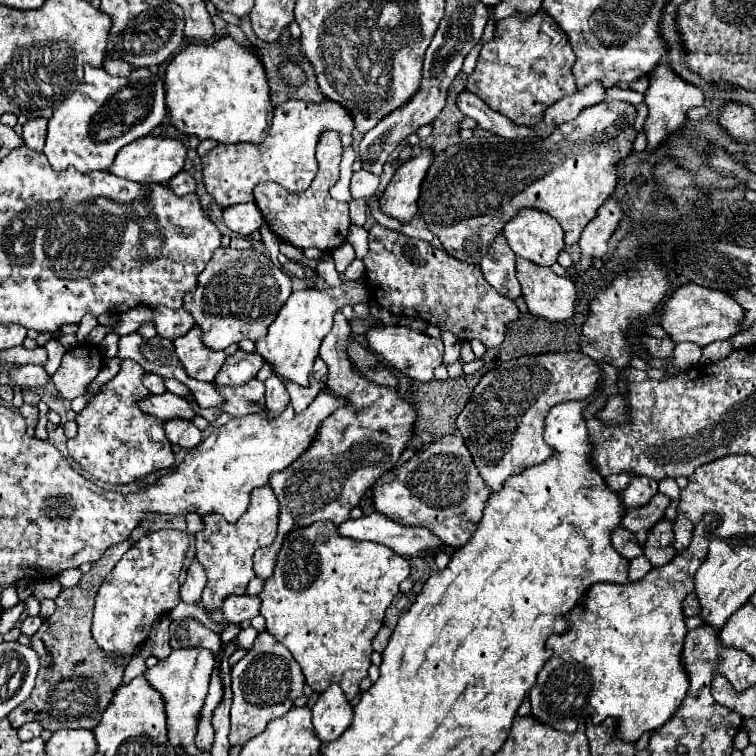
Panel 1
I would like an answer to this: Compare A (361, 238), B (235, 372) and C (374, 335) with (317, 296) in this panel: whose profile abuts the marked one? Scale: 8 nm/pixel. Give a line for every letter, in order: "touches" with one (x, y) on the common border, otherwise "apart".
A: apart
B: touches (260, 355)
C: apart

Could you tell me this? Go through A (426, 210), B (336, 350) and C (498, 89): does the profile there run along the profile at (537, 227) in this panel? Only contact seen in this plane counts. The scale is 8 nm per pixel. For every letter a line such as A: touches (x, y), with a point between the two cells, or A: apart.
A: touches (543, 211)
B: apart
C: apart

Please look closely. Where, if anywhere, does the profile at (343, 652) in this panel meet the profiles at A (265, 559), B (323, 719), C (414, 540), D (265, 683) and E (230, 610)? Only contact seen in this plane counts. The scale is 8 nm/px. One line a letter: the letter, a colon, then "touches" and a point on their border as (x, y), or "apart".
A: touches (275, 558)
B: touches (339, 687)
C: touches (371, 541)
D: touches (289, 653)
E: touches (260, 604)

